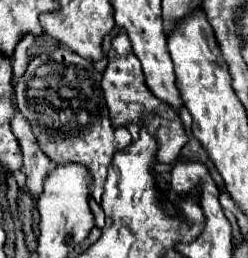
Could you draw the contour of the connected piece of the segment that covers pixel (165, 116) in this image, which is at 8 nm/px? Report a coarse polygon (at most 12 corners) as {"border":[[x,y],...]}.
{"border":[[121,29],[101,89],[111,121],[143,121],[173,163],[189,137],[183,121],[145,87]]}

